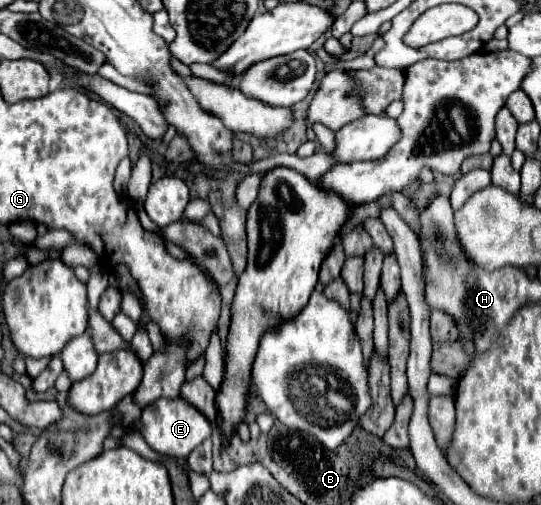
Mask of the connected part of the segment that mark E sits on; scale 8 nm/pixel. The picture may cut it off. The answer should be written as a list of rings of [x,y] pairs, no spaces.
[[[160,398],[152,406],[142,410],[142,416],[136,422],[136,430],[144,436],[146,444],[154,452],[172,456],[172,458],[188,458],[188,454],[210,436],[212,426],[204,418],[204,414],[200,414],[192,404],[184,402],[182,398],[176,398],[176,400]]]

